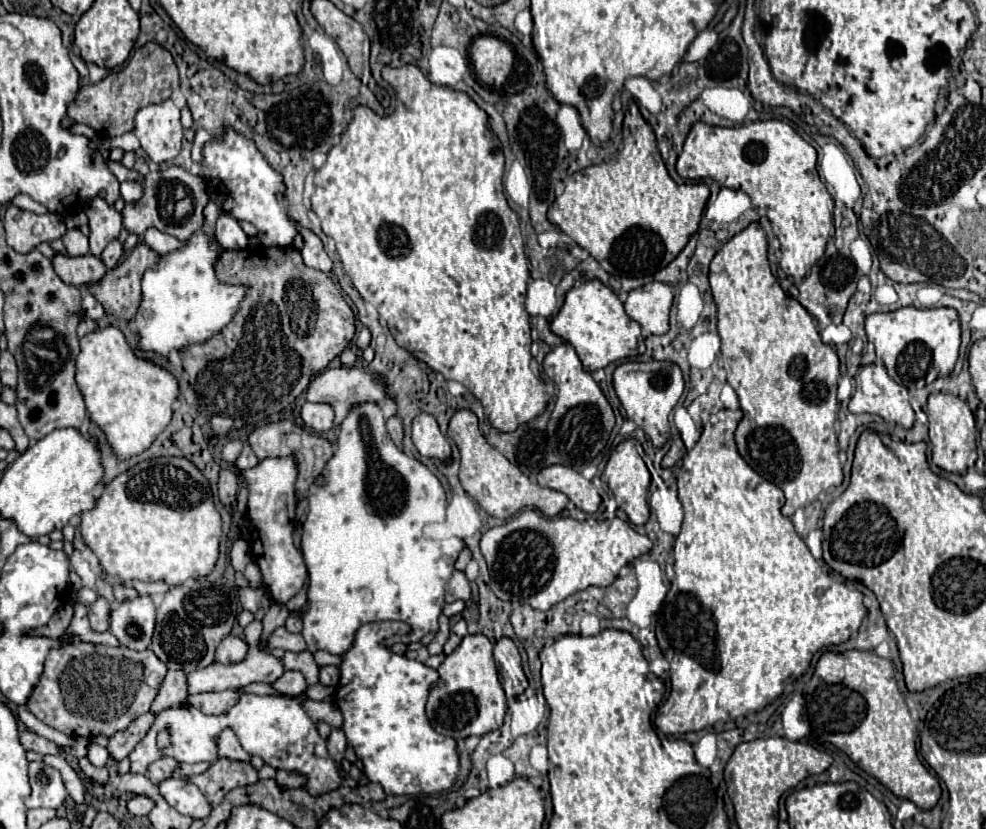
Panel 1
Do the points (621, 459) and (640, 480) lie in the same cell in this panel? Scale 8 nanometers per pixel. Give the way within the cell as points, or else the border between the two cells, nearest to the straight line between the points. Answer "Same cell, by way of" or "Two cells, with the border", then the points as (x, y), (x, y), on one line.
Same cell, by way of (630, 470)

